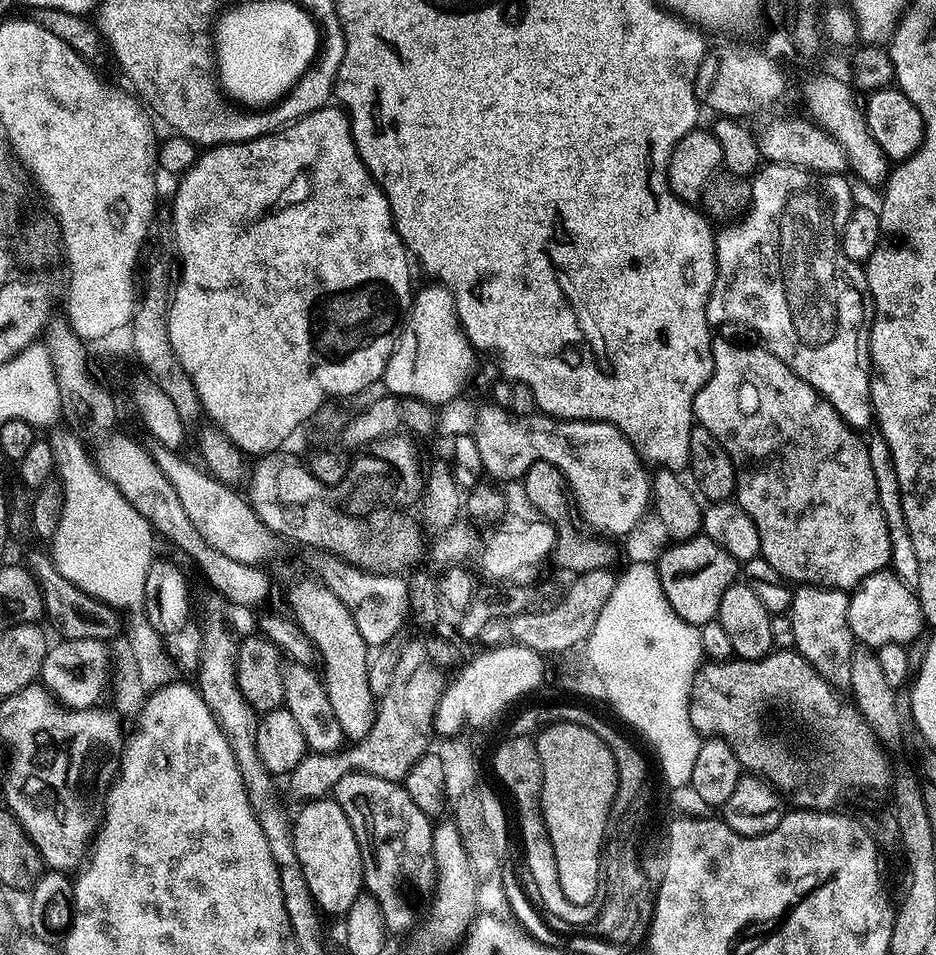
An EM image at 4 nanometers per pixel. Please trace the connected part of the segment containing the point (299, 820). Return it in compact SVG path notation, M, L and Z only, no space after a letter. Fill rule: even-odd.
M312 798L305 804L308 805L300 813L297 811L292 821L294 850L306 873L306 886L310 886L310 894L314 894L314 902L321 913L328 915L329 912L340 918L365 891L358 838L354 826L350 826L350 818L346 818L346 810L338 806L336 799Z

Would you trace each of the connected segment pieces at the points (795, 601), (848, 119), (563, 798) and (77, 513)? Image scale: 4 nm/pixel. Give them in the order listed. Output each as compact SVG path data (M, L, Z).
M802 584L792 593L790 609L795 651L806 658L820 676L839 688L847 687L850 682L850 654L854 654L857 645L848 621L848 597L849 593L843 588Z
M824 76L814 83L808 90L807 115L833 136L842 150L846 150L851 175L861 176L868 184L883 185L890 171L889 158L870 134L863 107L859 103L856 105L857 93L845 84L832 76Z
M568 723L548 725L535 741L542 766L540 809L558 862L558 883L570 902L591 904L602 888L604 831L618 782L614 754L592 730Z
M71 430L63 431L53 431L53 436L50 436L56 463L55 475L64 491L62 522L58 522L58 530L50 541L52 561L62 578L74 582L78 590L93 599L121 613L139 613L144 607L146 574L150 574L154 559L154 529L101 474L86 445Z

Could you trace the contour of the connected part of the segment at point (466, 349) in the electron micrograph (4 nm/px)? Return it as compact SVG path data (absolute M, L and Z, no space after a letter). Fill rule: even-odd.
M428 282L425 288L415 289L412 303L402 321L400 337L391 354L388 355L386 370L382 377L383 391L399 397L416 397L424 400L433 406L443 406L456 397L459 397L465 390L464 383L468 380L468 371L472 368L472 355L474 349L464 333L464 327L456 313L456 300L452 297L452 291L439 282Z

